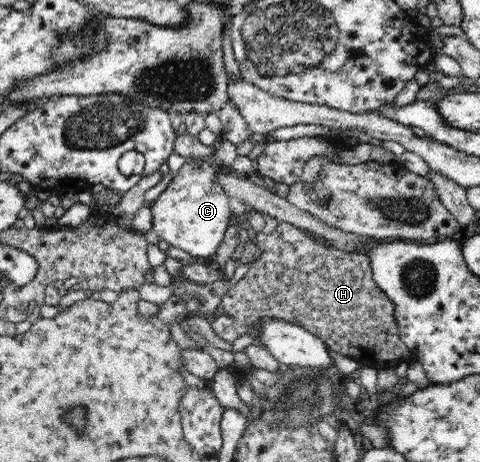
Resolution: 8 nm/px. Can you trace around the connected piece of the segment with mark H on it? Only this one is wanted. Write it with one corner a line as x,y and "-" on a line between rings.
280,222
262,247
260,256
251,262
244,276
222,297
218,316
210,319
214,332
223,341
231,344
245,334
256,336
256,324
260,318
269,317
300,325
320,337
327,347
365,366
392,369
397,362
408,362
407,359
412,358
399,335
395,304
373,280
371,260
367,254
349,253
322,244
289,222

